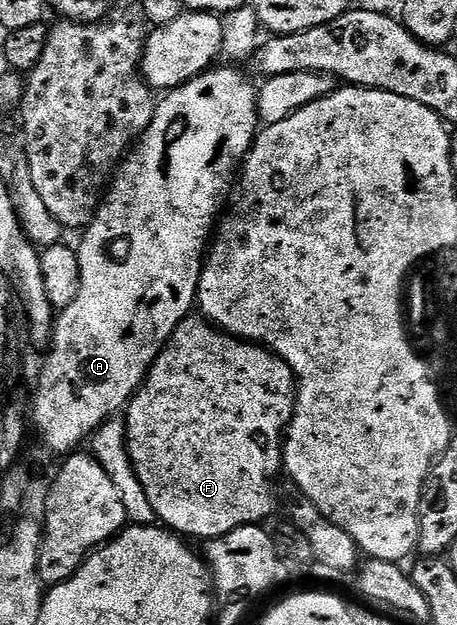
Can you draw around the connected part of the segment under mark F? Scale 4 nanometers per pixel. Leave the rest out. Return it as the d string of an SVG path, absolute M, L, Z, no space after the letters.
M191 316L183 321L173 331L171 339L164 346L162 352L155 357L151 371L147 373L142 386L135 391L135 397L125 407L127 455L131 458L132 468L135 470L135 476L141 484L141 488L145 490L145 496L149 498L149 504L153 506L156 519L166 529L180 536L186 536L188 539L203 538L202 540L220 538L242 526L254 526L262 523L264 521L262 518L269 517L275 510L275 486L271 481L281 474L283 465L281 443L294 408L291 369L281 359L275 357L274 353L258 343L232 338L218 327L212 326L210 322L200 320L198 317Z

